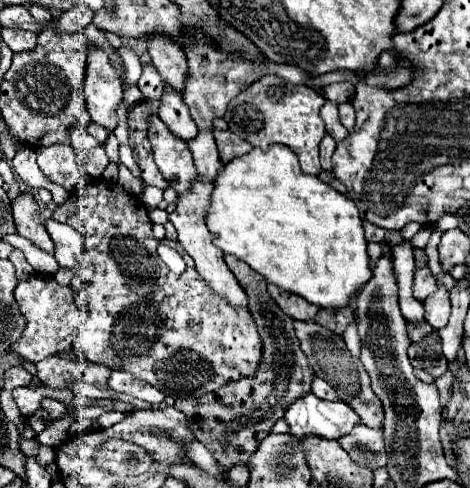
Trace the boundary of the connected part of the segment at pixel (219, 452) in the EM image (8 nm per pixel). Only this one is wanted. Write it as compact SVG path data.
M225 255L225 263L249 297L249 313L253 315L263 341L261 363L249 379L227 383L225 387L219 387L217 391L199 399L175 401L175 407L181 409L189 419L189 429L193 431L195 439L201 441L213 453L215 461L229 471L239 463L249 467L253 451L257 451L259 443L271 433L271 427L285 415L285 407L289 407L293 399L301 399L301 395L311 393L315 373L299 347L299 339L293 331L293 319L285 315L271 299L267 281L245 261L233 255Z

